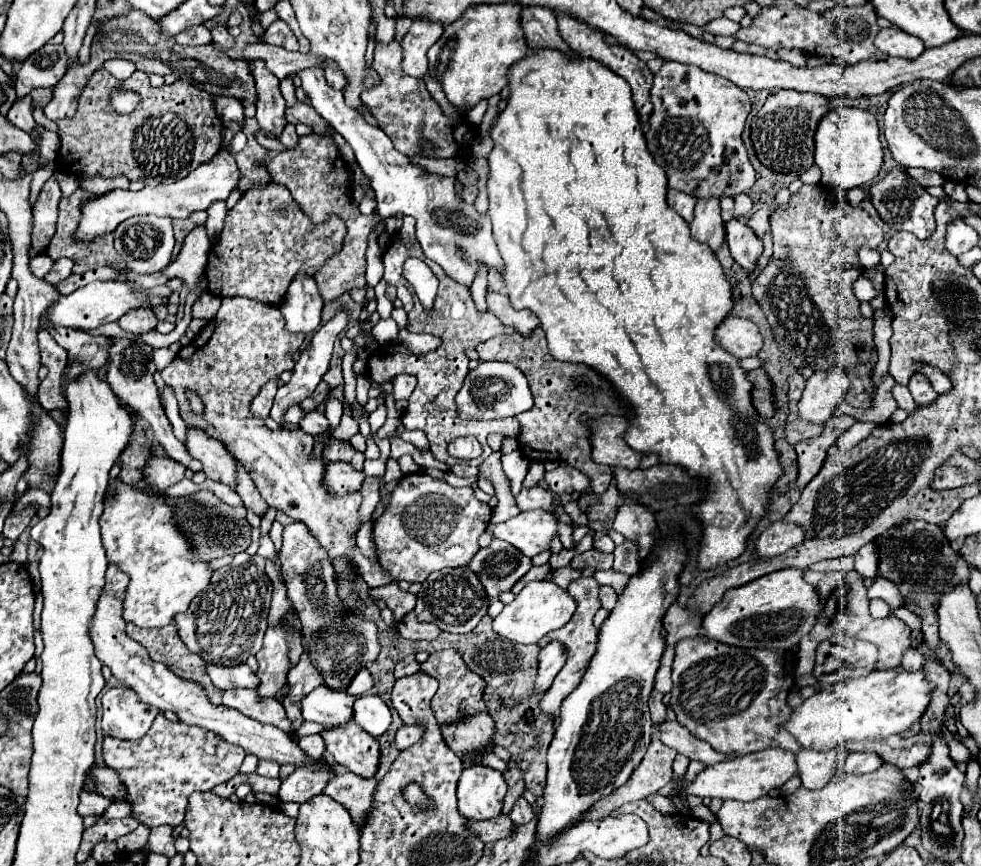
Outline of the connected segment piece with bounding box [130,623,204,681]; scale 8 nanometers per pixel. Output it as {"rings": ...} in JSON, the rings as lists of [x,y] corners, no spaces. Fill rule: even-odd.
{"rings":[[[130,623],[130,637],[144,645],[154,661],[164,663],[172,673],[184,679],[204,681],[204,661],[194,657],[188,647],[180,641],[176,625],[166,625],[162,629],[140,629]]]}

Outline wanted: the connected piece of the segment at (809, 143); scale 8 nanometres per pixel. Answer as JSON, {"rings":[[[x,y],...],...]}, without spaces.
{"rings":[[[776,91],[752,117],[752,143],[762,165],[776,173],[802,175],[814,165],[814,131],[820,117],[830,109],[828,99],[814,93]]]}

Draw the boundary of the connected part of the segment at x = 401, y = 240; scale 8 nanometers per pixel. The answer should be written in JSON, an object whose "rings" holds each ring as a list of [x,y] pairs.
{"rings":[[[404,217],[404,225],[398,233],[394,233],[392,243],[388,245],[384,253],[384,279],[388,285],[408,285],[408,281],[402,275],[402,265],[408,257],[424,257],[424,251],[420,249],[420,243],[416,241],[416,221],[412,217]]]}

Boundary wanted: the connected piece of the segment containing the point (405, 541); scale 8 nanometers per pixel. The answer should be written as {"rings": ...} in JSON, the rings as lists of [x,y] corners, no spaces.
{"rings":[[[410,473],[404,475],[394,493],[390,493],[390,503],[382,517],[374,521],[372,539],[376,543],[376,555],[386,573],[390,573],[392,581],[398,583],[402,579],[414,583],[424,581],[430,573],[440,569],[454,569],[464,567],[480,549],[478,537],[486,531],[490,521],[490,505],[476,499],[472,487],[452,487],[444,479],[434,479],[428,473]]]}

